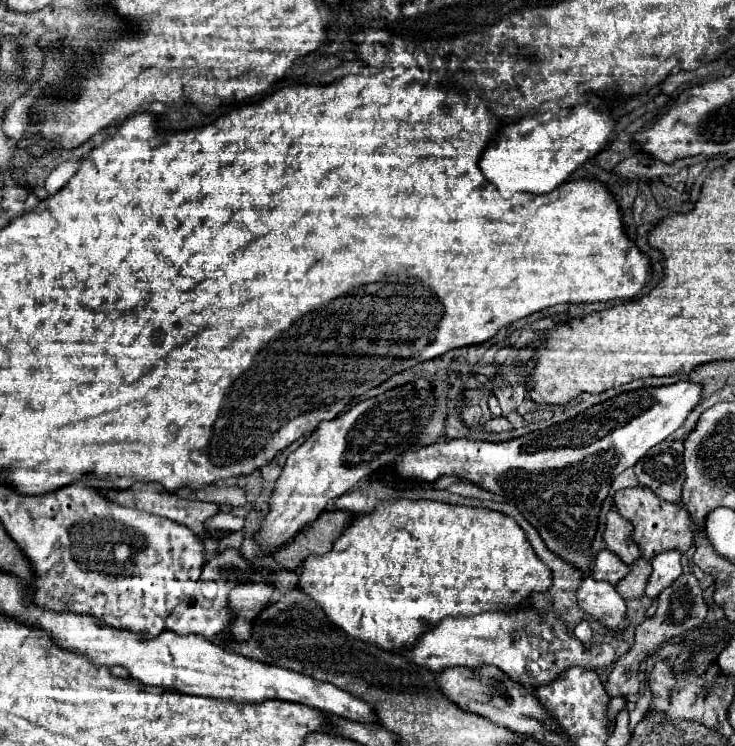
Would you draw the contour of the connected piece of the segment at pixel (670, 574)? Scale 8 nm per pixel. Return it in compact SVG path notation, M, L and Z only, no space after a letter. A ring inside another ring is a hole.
M679 550L661 552L651 560L651 564L653 564L653 572L647 580L645 596L657 598L659 592L681 574L681 552Z

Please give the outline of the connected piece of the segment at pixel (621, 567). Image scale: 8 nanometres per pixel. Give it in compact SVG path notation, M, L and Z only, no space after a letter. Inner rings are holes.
M601 550L595 560L593 560L593 570L591 570L591 576L595 580L605 580L605 582L611 582L613 586L629 572L629 566L623 564L613 552L609 550Z

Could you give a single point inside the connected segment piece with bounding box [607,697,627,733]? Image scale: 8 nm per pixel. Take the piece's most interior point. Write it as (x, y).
(617, 704)

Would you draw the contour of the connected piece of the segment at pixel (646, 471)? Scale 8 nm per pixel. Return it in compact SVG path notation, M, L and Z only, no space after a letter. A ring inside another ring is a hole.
M665 440L653 446L649 456L641 458L641 462L637 462L635 466L635 476L639 484L647 484L663 500L679 504L681 488L685 482L683 450L685 448L681 440L673 440L673 442Z

